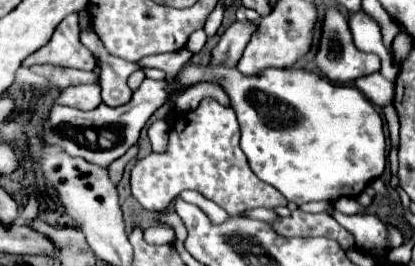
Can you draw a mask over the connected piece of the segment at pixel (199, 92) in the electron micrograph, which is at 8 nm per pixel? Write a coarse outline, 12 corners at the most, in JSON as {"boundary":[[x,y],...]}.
{"boundary":[[201,82],[178,97],[175,111],[195,110],[206,97],[229,106],[229,98],[210,82]]}

